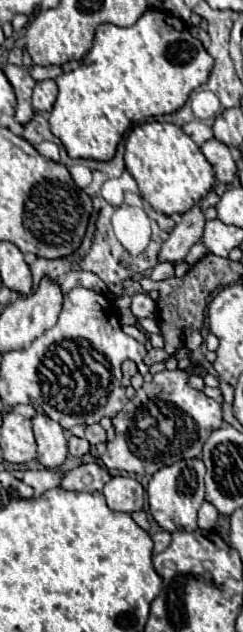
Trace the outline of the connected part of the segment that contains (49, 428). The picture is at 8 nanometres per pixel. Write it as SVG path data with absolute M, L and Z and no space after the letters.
M36 414L32 418L32 426L38 444L38 462L50 470L58 468L68 456L62 426L58 422L52 422L52 418L48 418L46 414Z

